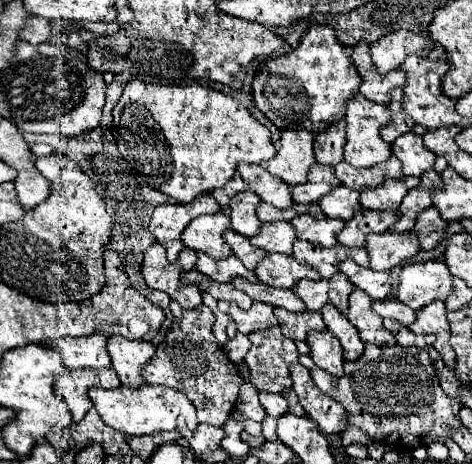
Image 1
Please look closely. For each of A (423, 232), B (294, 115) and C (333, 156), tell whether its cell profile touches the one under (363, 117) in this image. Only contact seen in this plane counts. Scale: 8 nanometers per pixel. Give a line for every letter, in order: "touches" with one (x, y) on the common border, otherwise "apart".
A: apart
B: touches (346, 106)
C: touches (345, 140)

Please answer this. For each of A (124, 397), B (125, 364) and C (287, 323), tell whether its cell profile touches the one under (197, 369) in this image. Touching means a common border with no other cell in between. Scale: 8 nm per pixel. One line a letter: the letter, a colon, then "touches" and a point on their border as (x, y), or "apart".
A: touches (182, 392)
B: touches (145, 364)
C: apart

